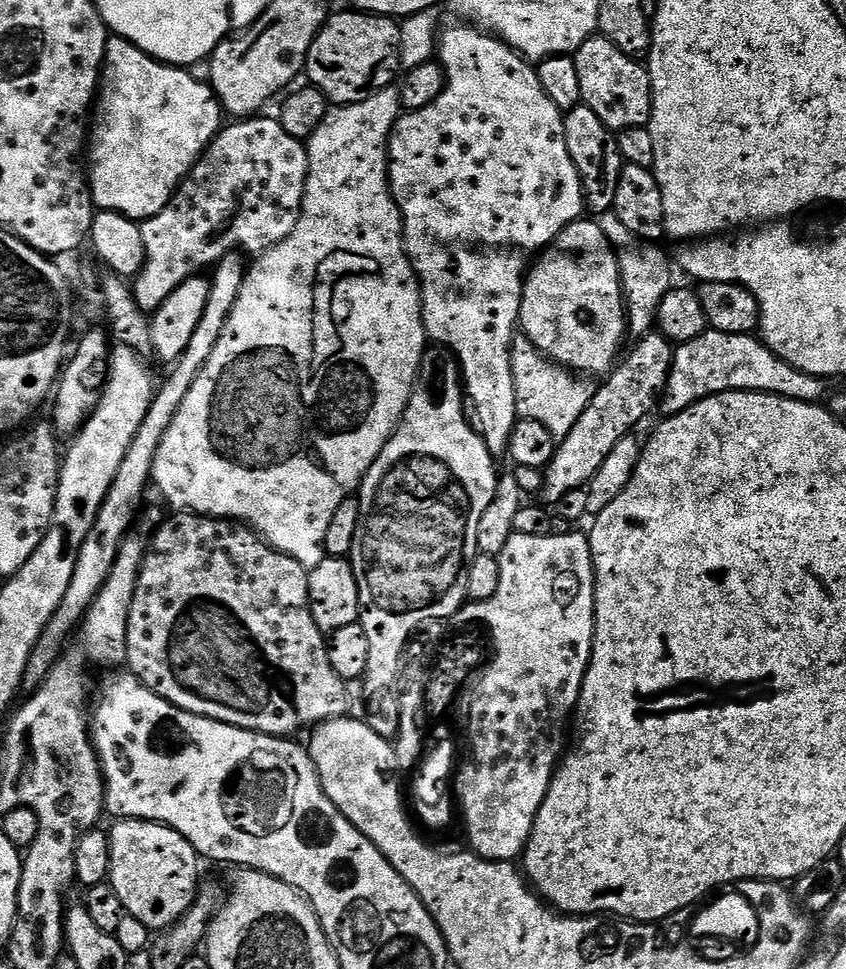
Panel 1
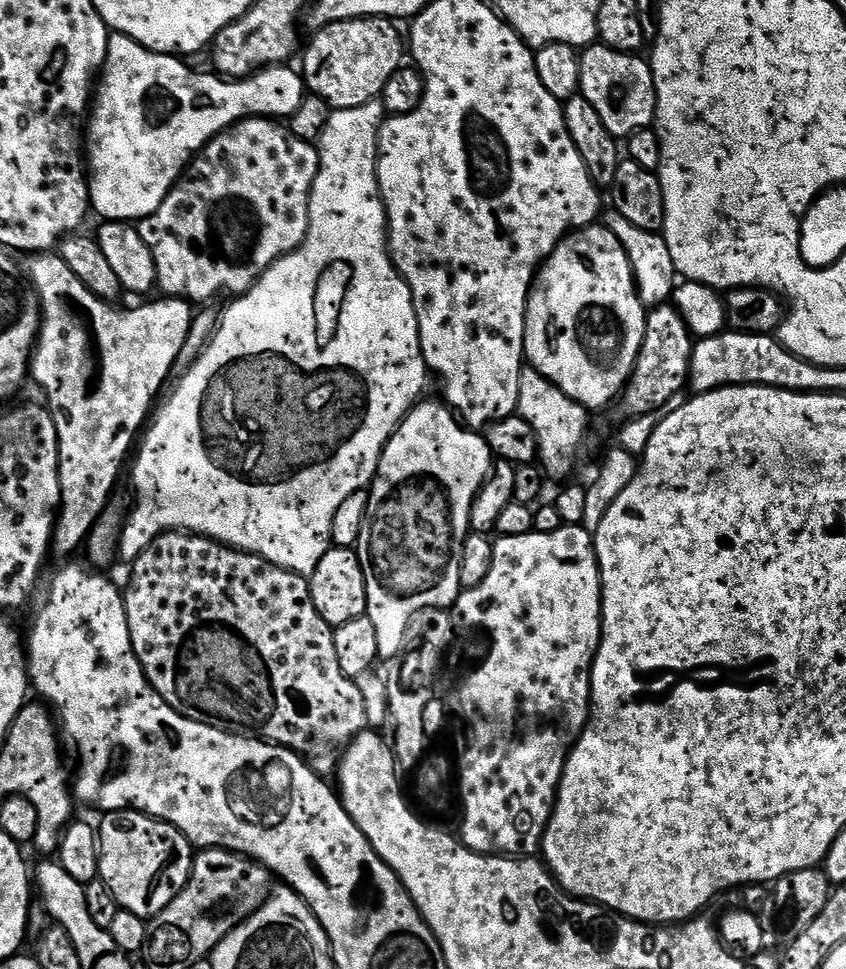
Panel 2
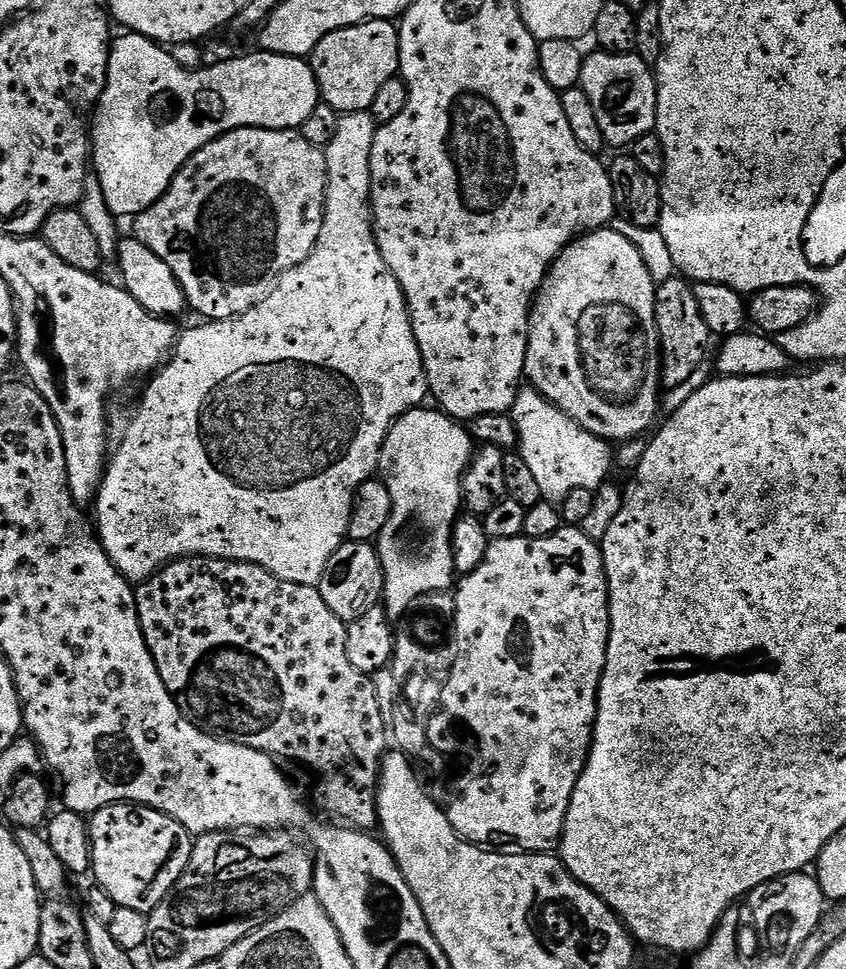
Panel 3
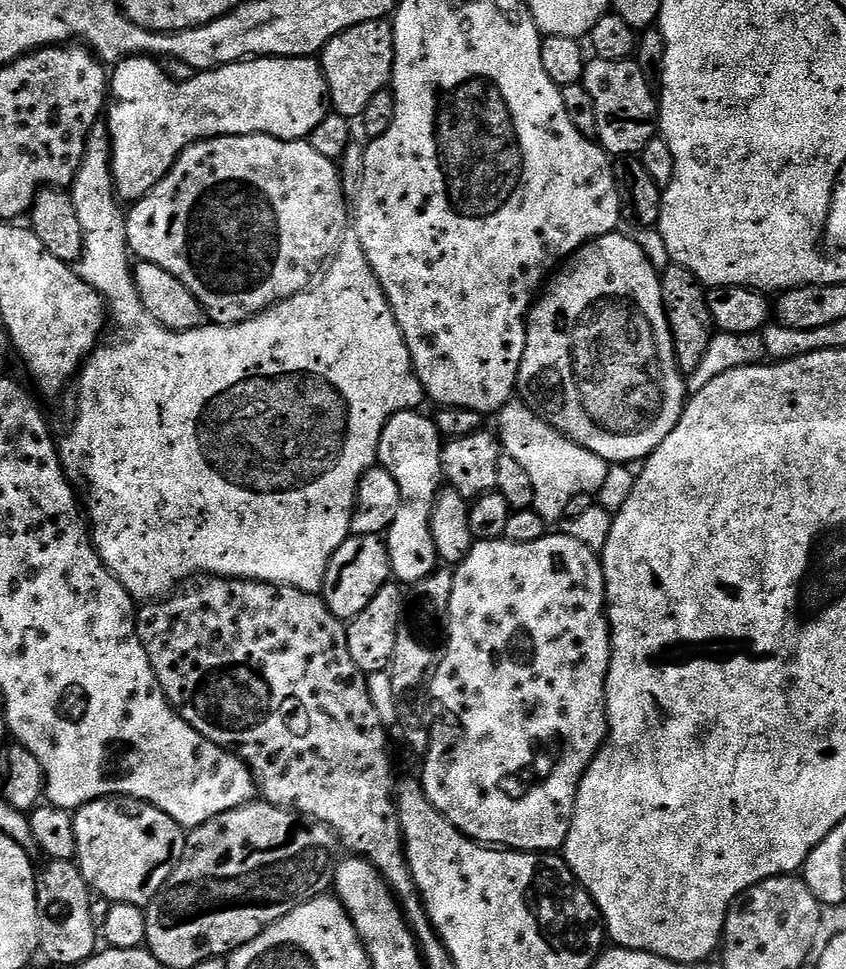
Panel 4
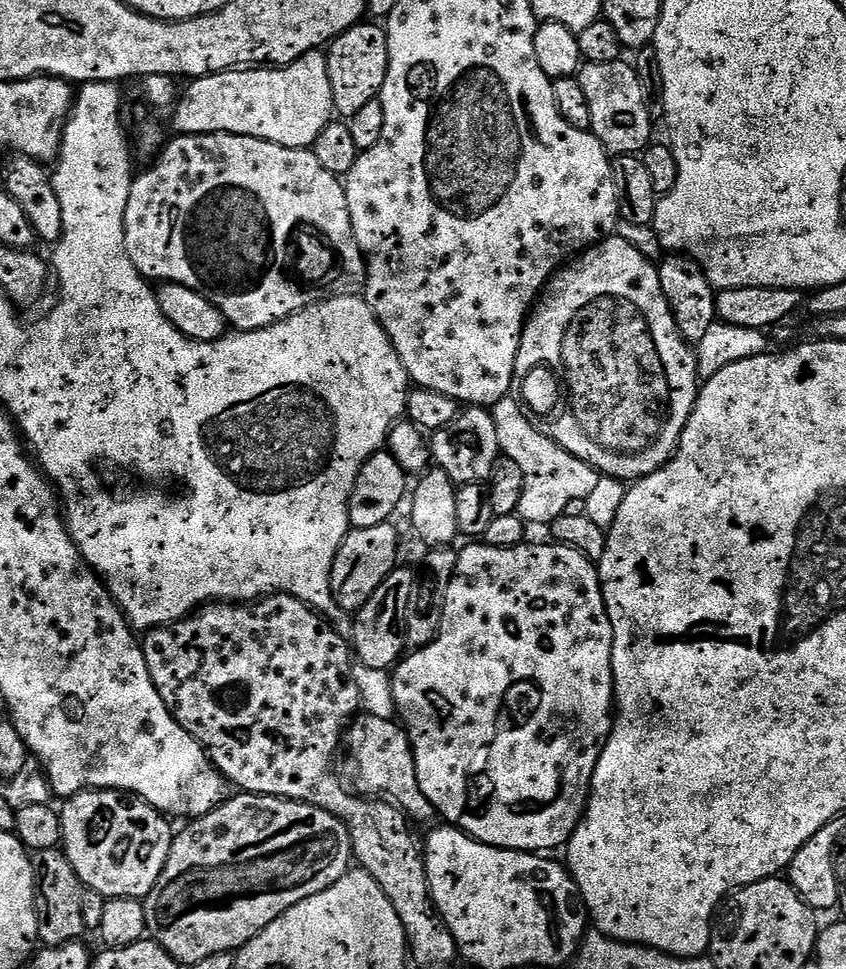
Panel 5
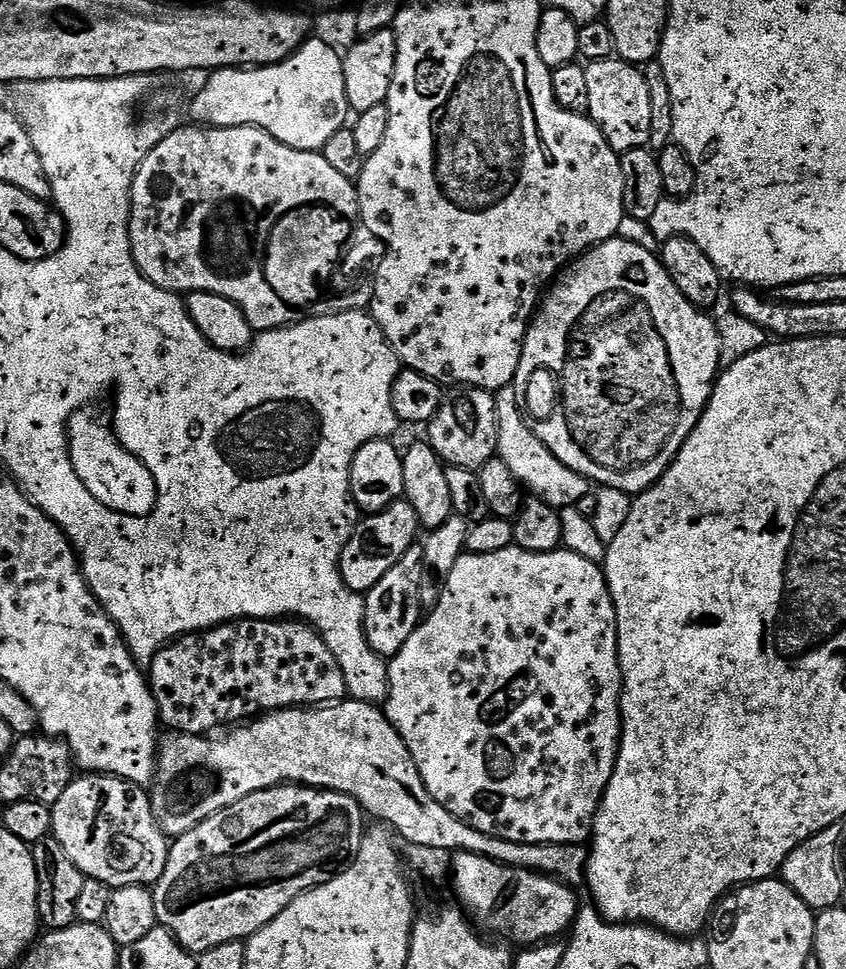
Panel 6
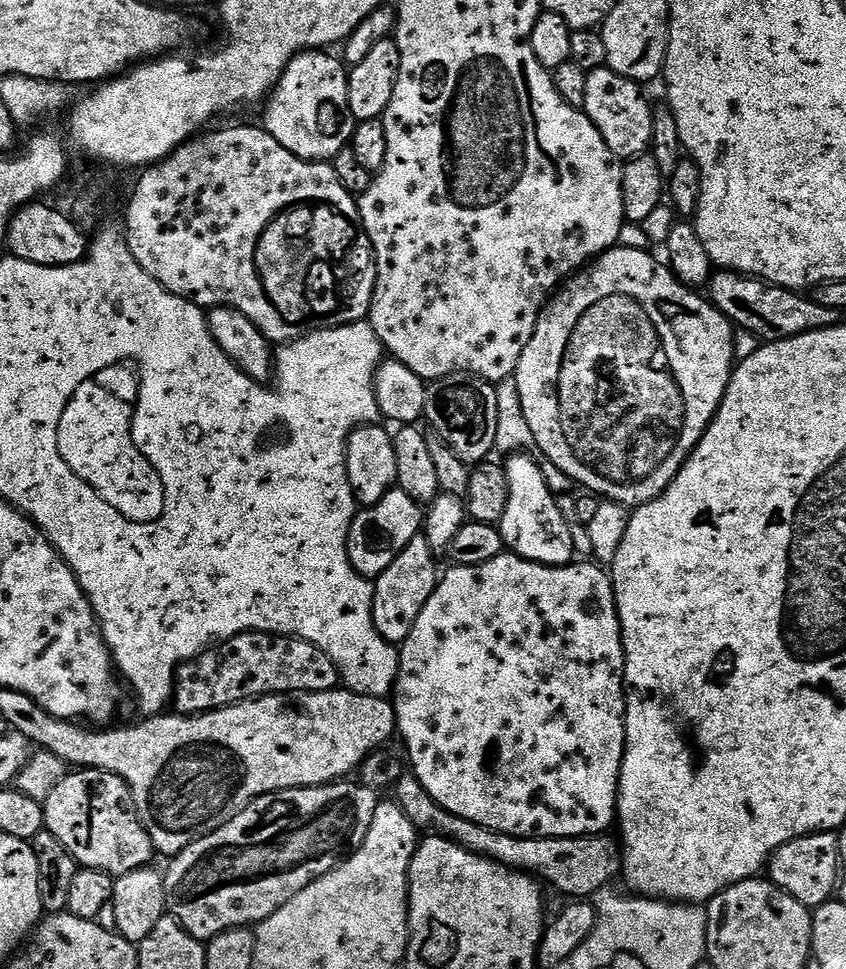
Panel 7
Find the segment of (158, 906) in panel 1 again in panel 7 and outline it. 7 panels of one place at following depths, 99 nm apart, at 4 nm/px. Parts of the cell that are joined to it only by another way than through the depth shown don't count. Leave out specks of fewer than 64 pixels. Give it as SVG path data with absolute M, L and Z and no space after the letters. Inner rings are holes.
M72 770L58 780L43 800L44 826L66 846L77 865L100 868L119 878L153 863L154 849L136 813L130 786L113 772Z

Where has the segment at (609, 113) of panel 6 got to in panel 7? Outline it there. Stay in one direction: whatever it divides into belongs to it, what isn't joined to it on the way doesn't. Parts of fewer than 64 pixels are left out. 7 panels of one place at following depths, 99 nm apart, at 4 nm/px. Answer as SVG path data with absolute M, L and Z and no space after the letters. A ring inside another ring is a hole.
M606 66L589 72L586 78L586 102L582 110L598 134L602 134L609 150L624 162L645 155L652 142L653 105L640 92L643 92L641 85L635 80L622 78L622 74Z

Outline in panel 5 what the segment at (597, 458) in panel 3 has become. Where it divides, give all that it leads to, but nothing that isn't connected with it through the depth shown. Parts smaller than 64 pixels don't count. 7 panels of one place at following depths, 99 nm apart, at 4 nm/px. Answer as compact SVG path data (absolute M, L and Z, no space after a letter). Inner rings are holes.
M506 395L491 405L490 411L494 418L494 426L498 426L501 453L518 462L518 467L524 475L524 494L519 515L532 526L553 523L551 539L555 543L570 546L589 560L598 562L606 550L608 541L605 530L611 528L614 518L618 518L618 510L628 493L625 481L601 475L586 462L574 458L574 454L562 450L558 442L538 431L535 424L528 419L528 413L524 411L520 401L511 395ZM578 498L588 498L588 516L564 516L566 506Z

